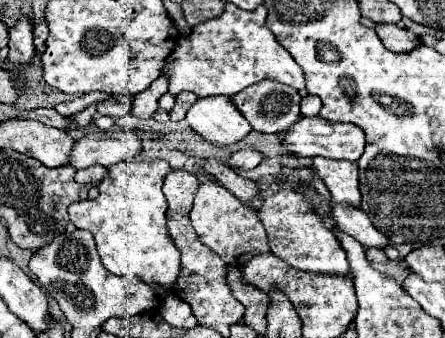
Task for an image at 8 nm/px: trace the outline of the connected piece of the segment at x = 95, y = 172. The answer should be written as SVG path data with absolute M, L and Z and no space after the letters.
M90 166L90 168L84 168L84 170L78 170L76 172L76 182L90 182L90 184L94 184L94 182L100 182L100 180L104 180L104 176L108 176L108 168L104 168L104 166Z

